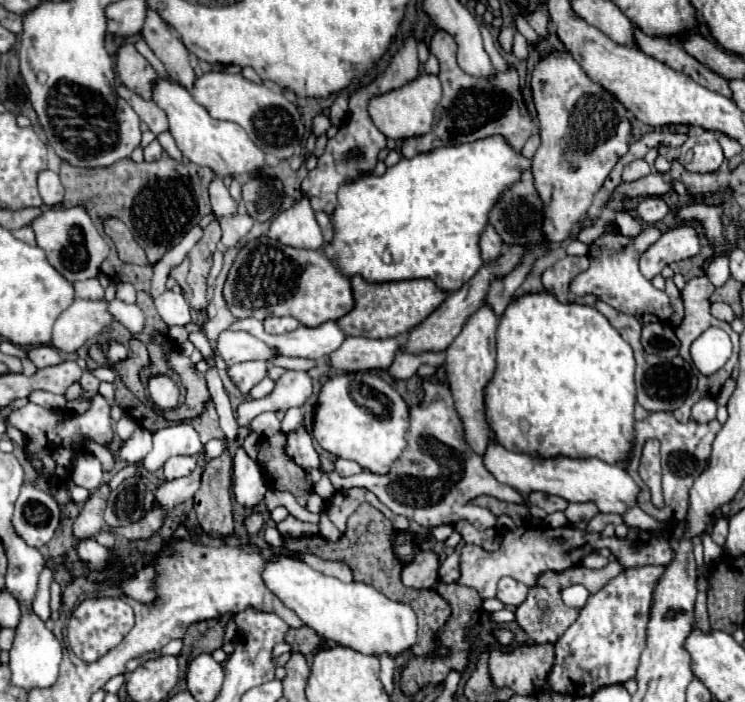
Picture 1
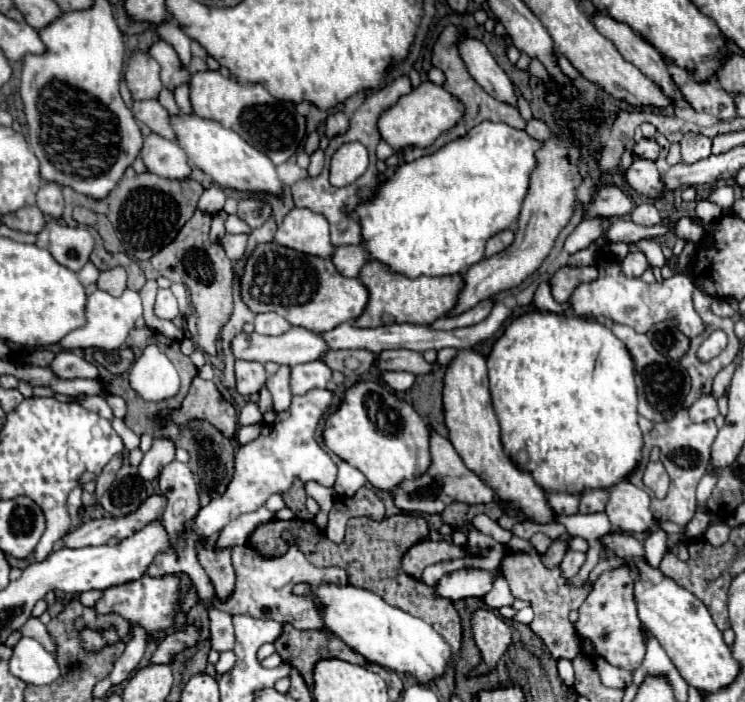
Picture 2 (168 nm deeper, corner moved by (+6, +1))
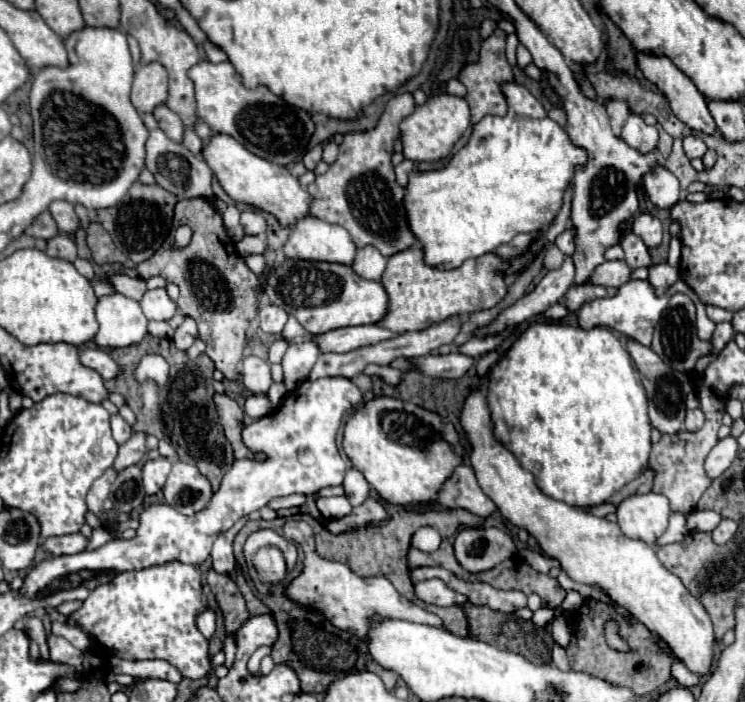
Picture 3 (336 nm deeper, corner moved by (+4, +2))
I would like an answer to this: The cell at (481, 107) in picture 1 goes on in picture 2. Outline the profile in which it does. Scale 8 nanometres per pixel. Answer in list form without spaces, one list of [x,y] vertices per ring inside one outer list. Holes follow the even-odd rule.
[[[447,26],[447,28],[441,32],[441,36],[439,36],[439,40],[437,40],[437,44],[435,44],[435,48],[433,48],[433,66],[437,66],[437,68],[441,68],[441,70],[445,72],[445,76],[447,76],[445,90],[465,102],[467,114],[465,114],[463,122],[457,124],[457,128],[445,132],[431,148],[423,148],[423,150],[421,150],[421,148],[407,148],[407,150],[403,152],[405,162],[413,162],[413,160],[417,160],[417,158],[421,158],[421,156],[429,156],[429,154],[437,152],[441,146],[445,146],[447,142],[451,142],[451,140],[455,140],[455,138],[465,136],[473,126],[477,126],[477,124],[481,124],[481,122],[485,122],[485,120],[505,122],[505,124],[509,124],[509,126],[513,126],[513,128],[525,128],[525,120],[521,118],[521,114],[517,112],[515,106],[505,104],[505,102],[497,102],[493,96],[489,96],[489,94],[471,78],[471,74],[467,72],[463,60],[461,60],[461,56],[459,56],[459,34],[461,34],[461,30],[459,30],[457,26]]]

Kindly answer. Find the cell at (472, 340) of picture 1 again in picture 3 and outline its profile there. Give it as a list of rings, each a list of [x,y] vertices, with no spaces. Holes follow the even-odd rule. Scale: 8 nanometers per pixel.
[[[469,391],[459,423],[471,445],[469,461],[479,487],[487,497],[491,497],[501,515],[513,525],[525,527],[529,535],[539,541],[545,555],[559,559],[563,571],[567,571],[573,581],[601,585],[617,603],[627,607],[639,623],[663,639],[691,673],[699,677],[711,675],[715,663],[715,633],[711,617],[701,601],[685,589],[681,579],[661,565],[655,549],[643,541],[629,539],[617,523],[593,517],[591,513],[583,513],[541,493],[533,475],[525,471],[513,453],[495,439],[491,411],[483,391]]]

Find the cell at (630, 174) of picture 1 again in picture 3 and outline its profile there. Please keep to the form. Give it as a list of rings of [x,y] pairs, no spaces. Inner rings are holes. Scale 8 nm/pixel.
[[[653,165],[645,177],[643,177],[643,187],[647,197],[663,209],[673,207],[679,199],[681,199],[681,191],[679,191],[679,181],[677,177],[665,169],[663,165]]]

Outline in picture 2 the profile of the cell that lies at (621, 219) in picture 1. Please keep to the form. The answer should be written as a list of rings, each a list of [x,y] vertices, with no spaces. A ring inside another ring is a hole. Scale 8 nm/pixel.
[[[641,240],[637,242],[637,246],[641,248],[641,252],[647,256],[647,260],[653,264],[653,266],[663,266],[665,264],[665,256],[661,252],[661,248],[653,242],[653,240]]]

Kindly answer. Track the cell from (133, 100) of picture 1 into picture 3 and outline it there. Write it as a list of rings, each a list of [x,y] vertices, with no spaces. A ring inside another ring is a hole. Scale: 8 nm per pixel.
[[[167,105],[155,107],[153,109],[153,117],[157,119],[159,127],[167,133],[167,137],[171,137],[173,141],[181,141],[183,139],[183,123],[181,123],[177,113],[167,109]]]

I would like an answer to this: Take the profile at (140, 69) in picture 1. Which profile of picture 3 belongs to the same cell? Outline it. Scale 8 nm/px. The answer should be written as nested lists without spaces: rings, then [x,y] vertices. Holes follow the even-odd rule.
[[[149,63],[135,69],[131,103],[141,113],[151,113],[155,105],[163,105],[167,99],[167,71],[161,63]]]

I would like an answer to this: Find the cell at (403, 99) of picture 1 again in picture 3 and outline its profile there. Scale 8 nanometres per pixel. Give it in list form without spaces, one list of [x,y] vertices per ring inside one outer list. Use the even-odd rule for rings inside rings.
[[[439,93],[429,97],[423,105],[417,105],[415,111],[399,123],[403,157],[409,161],[437,161],[449,155],[453,143],[463,135],[469,127],[469,105],[463,97]]]

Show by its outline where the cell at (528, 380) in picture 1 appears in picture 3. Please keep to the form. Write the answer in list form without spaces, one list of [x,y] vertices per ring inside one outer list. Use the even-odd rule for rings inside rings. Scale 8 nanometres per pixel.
[[[529,323],[509,351],[489,369],[487,401],[495,437],[515,455],[523,469],[535,475],[537,487],[567,505],[593,507],[647,469],[651,423],[641,375],[619,337],[607,327],[583,329],[567,323]]]

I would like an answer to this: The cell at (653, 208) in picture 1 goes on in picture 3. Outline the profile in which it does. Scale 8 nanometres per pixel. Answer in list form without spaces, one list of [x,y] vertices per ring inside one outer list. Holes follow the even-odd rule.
[[[639,213],[633,223],[633,233],[637,233],[649,247],[655,247],[661,243],[661,221],[649,213]]]

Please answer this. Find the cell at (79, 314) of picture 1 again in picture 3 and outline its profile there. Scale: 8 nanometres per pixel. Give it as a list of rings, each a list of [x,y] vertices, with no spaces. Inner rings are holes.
[[[103,295],[97,301],[99,331],[93,343],[103,349],[127,347],[147,335],[147,319],[135,299],[125,295]]]

